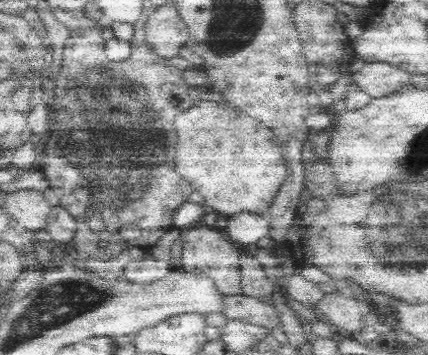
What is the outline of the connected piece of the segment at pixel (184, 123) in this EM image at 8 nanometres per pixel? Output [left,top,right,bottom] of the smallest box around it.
[175,99,284,216]

